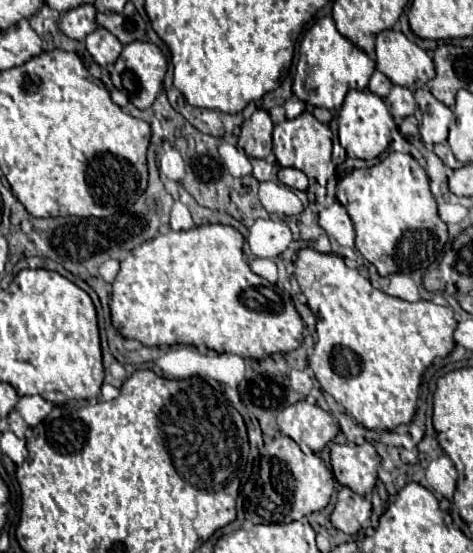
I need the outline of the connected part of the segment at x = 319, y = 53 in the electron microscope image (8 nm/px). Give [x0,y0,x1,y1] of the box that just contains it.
[292,17,376,109]

